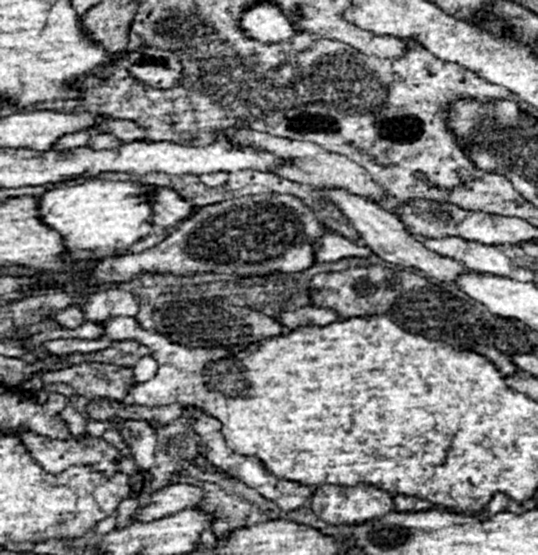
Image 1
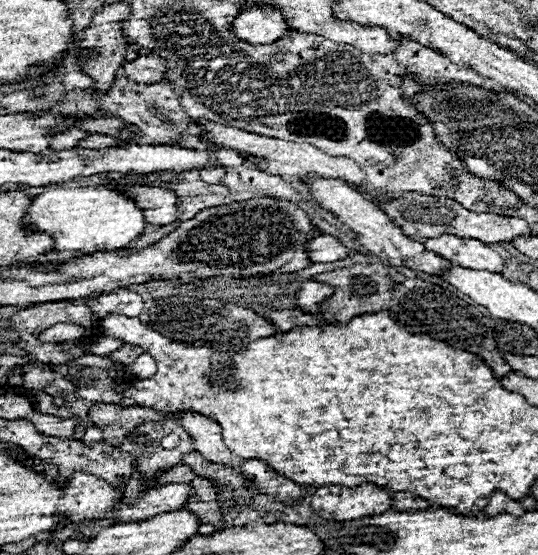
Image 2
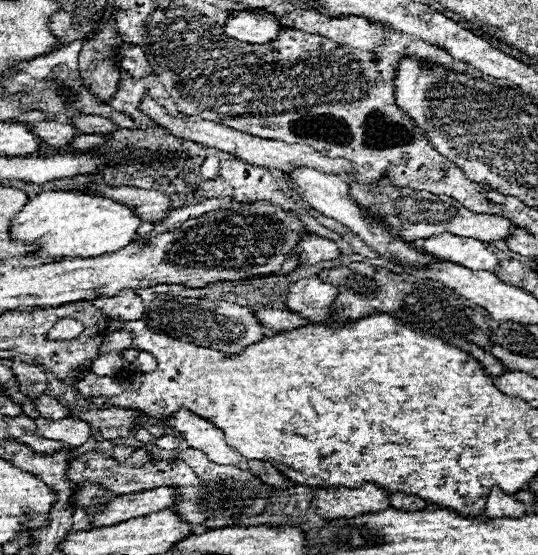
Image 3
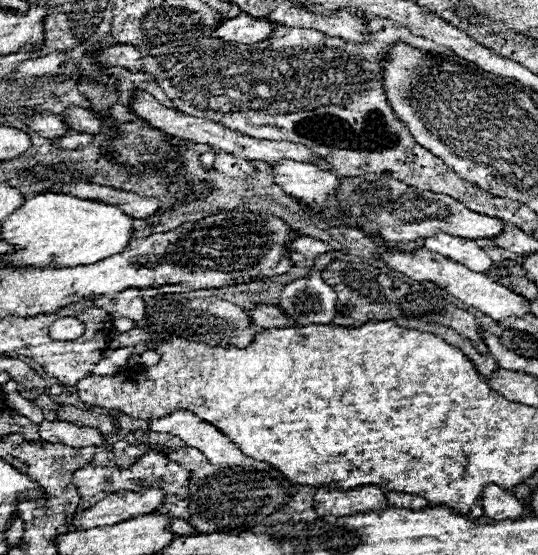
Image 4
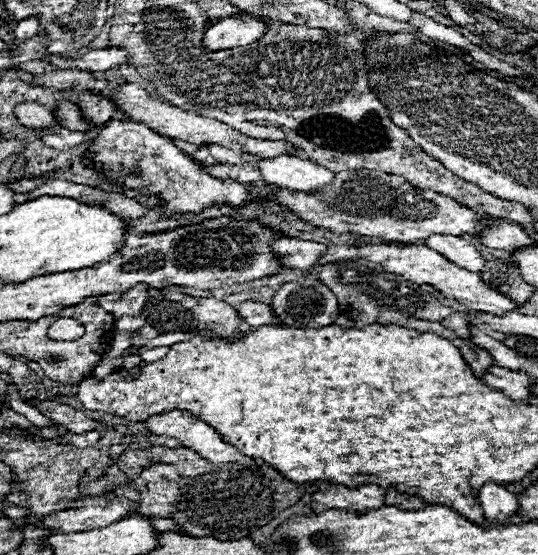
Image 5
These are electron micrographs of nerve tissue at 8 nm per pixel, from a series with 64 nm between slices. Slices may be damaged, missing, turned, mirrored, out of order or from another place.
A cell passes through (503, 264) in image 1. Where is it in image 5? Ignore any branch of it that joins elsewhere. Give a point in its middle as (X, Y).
(455, 249)

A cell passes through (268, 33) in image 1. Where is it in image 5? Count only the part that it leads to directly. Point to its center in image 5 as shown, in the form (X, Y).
(228, 33)

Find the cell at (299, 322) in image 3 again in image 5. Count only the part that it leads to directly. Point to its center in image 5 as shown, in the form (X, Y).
(256, 314)

